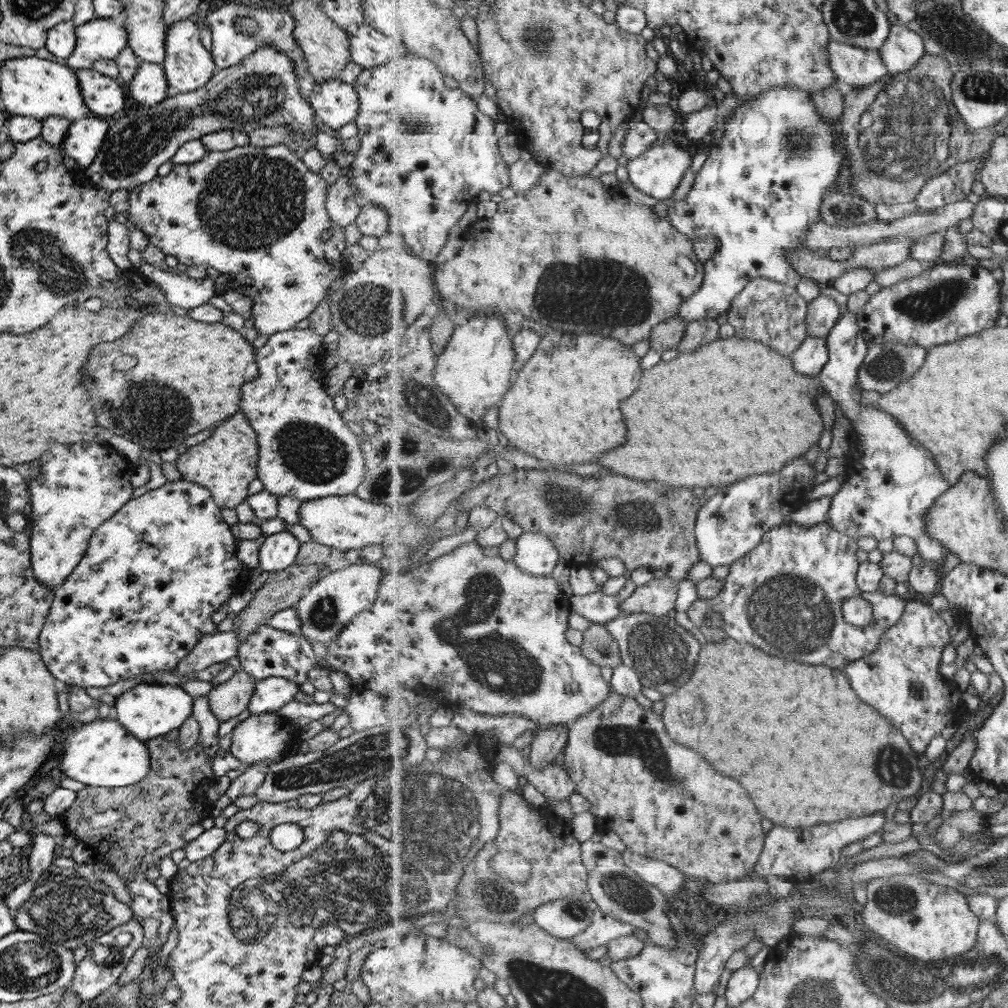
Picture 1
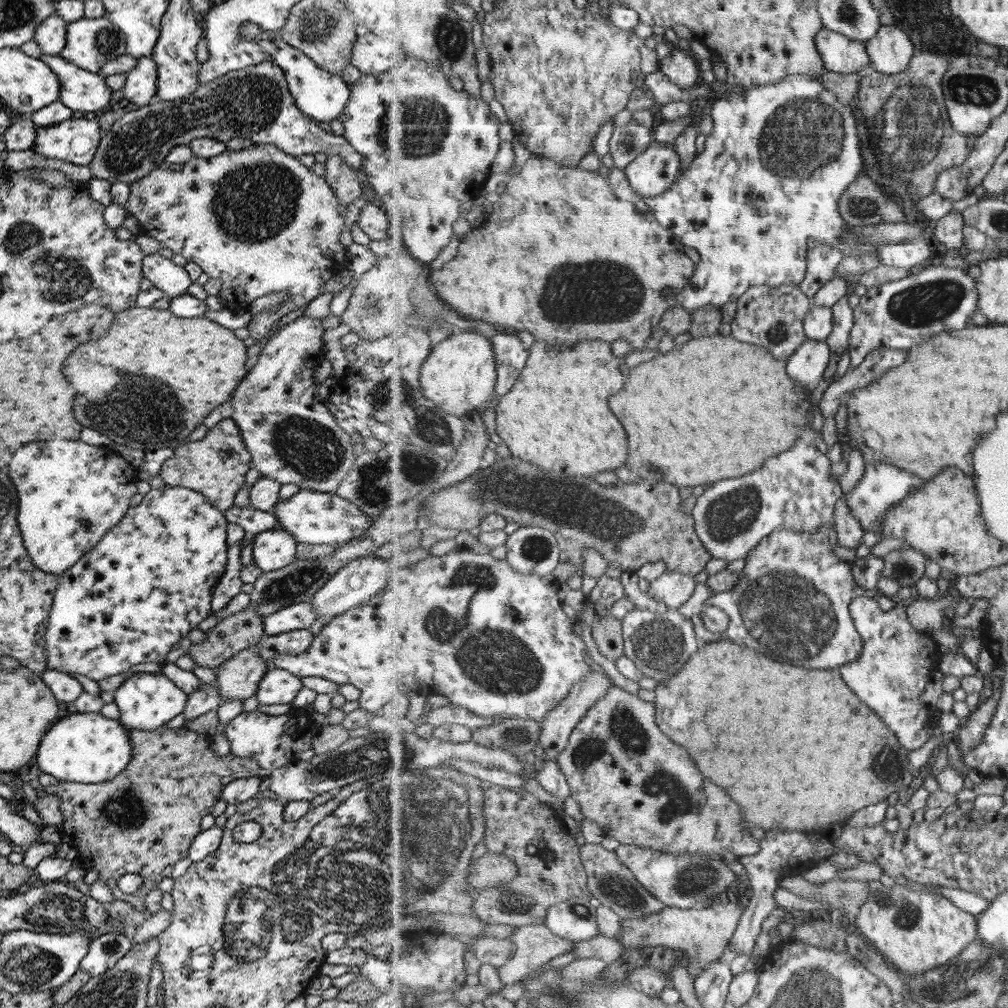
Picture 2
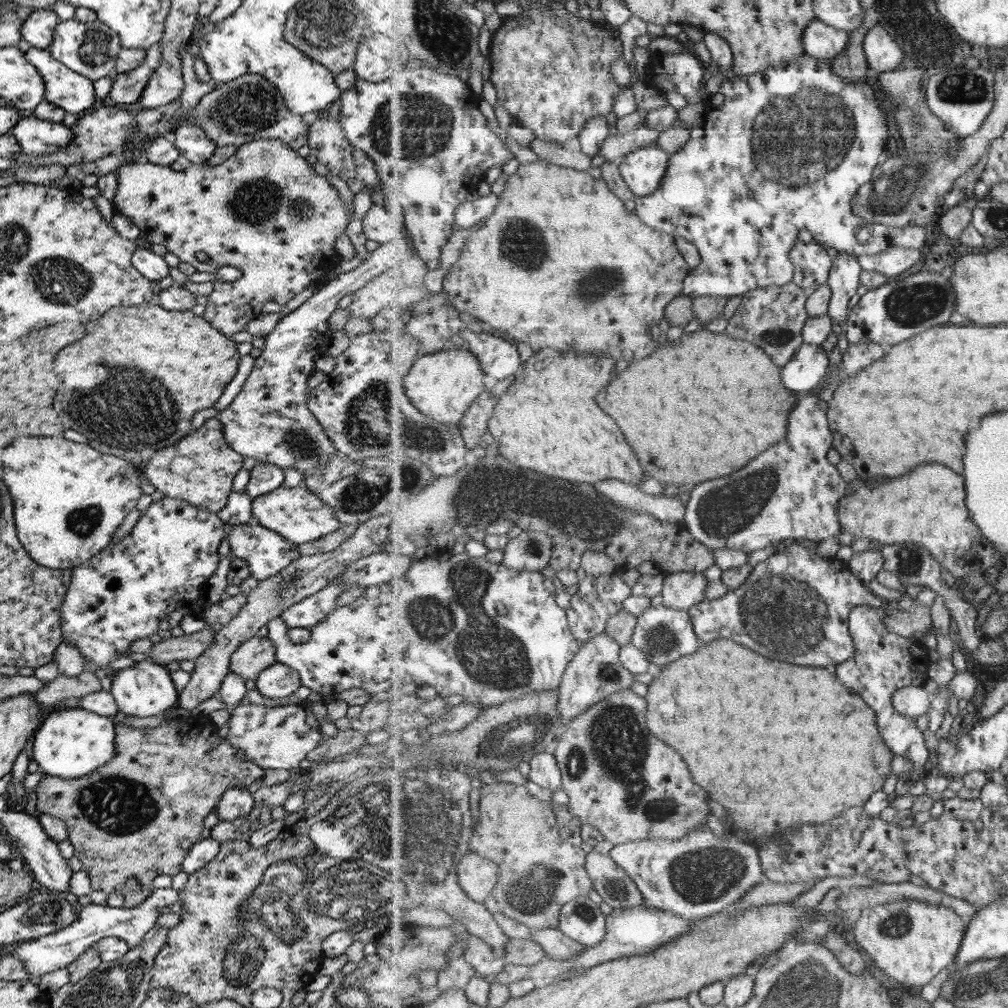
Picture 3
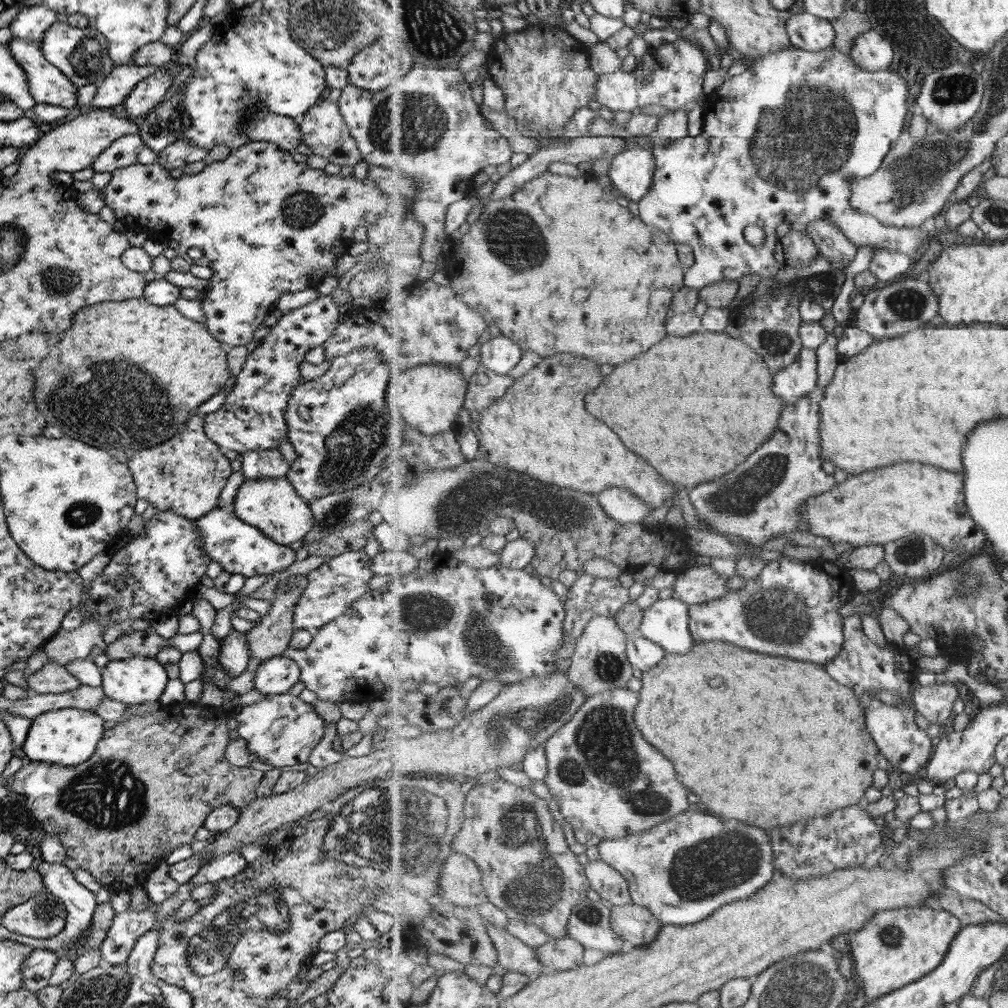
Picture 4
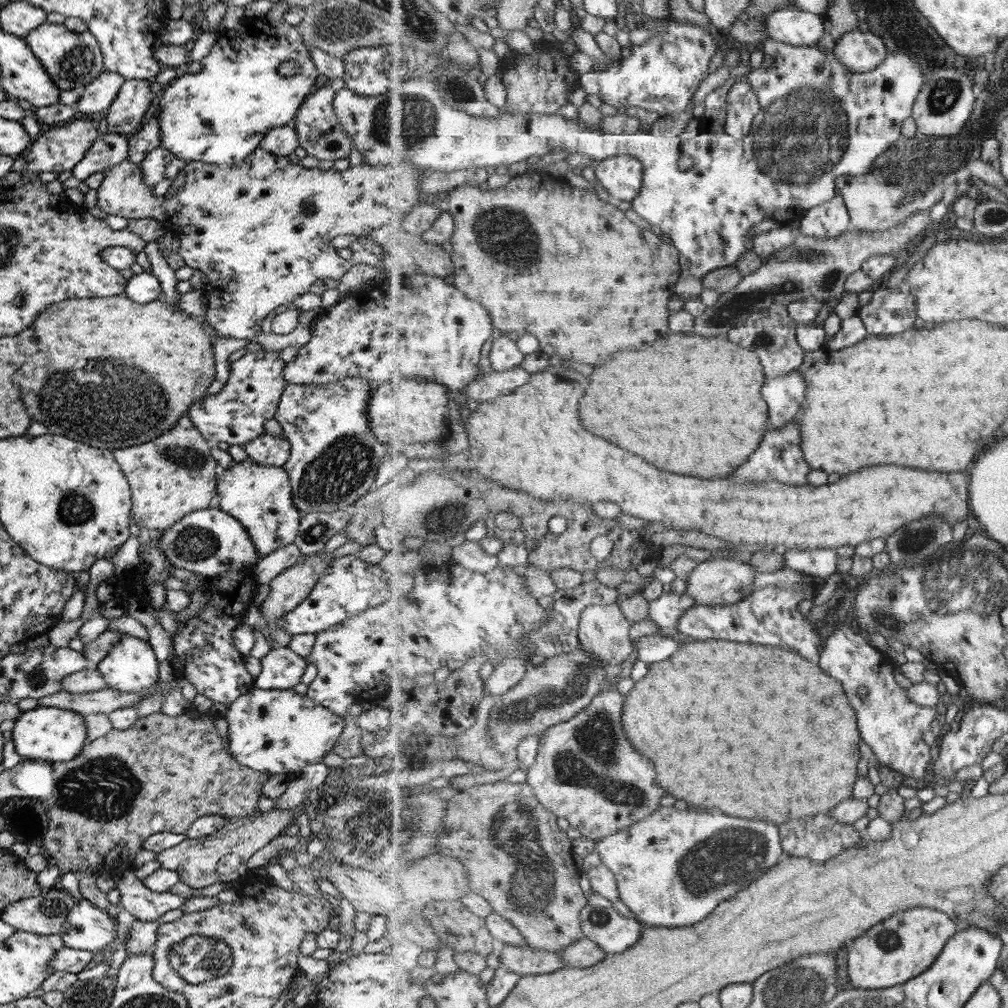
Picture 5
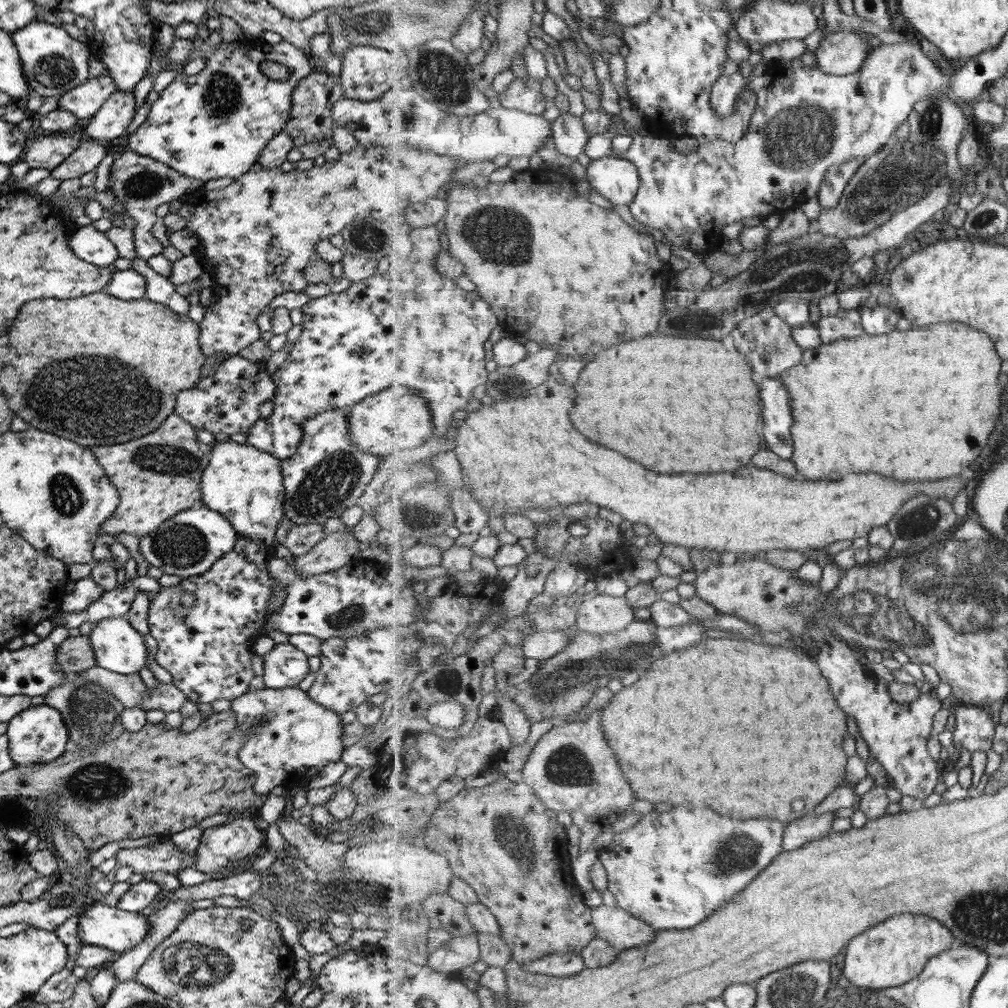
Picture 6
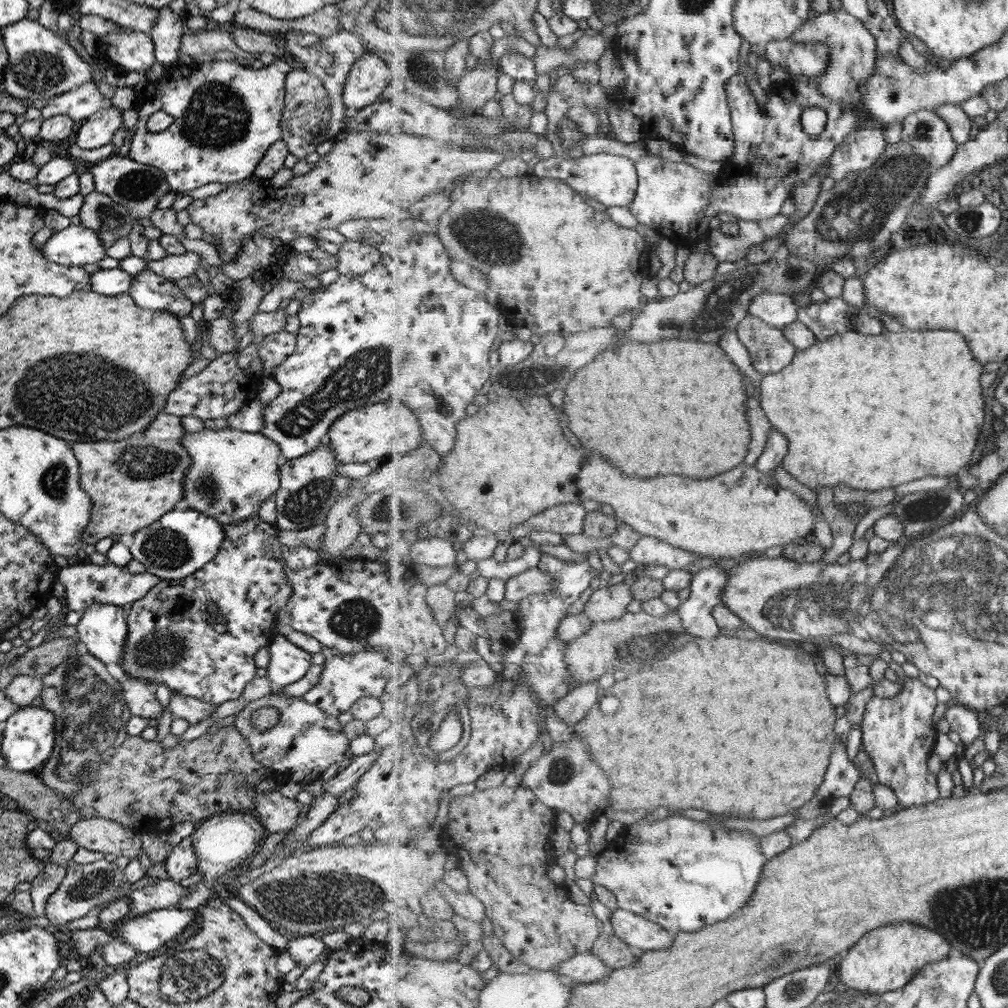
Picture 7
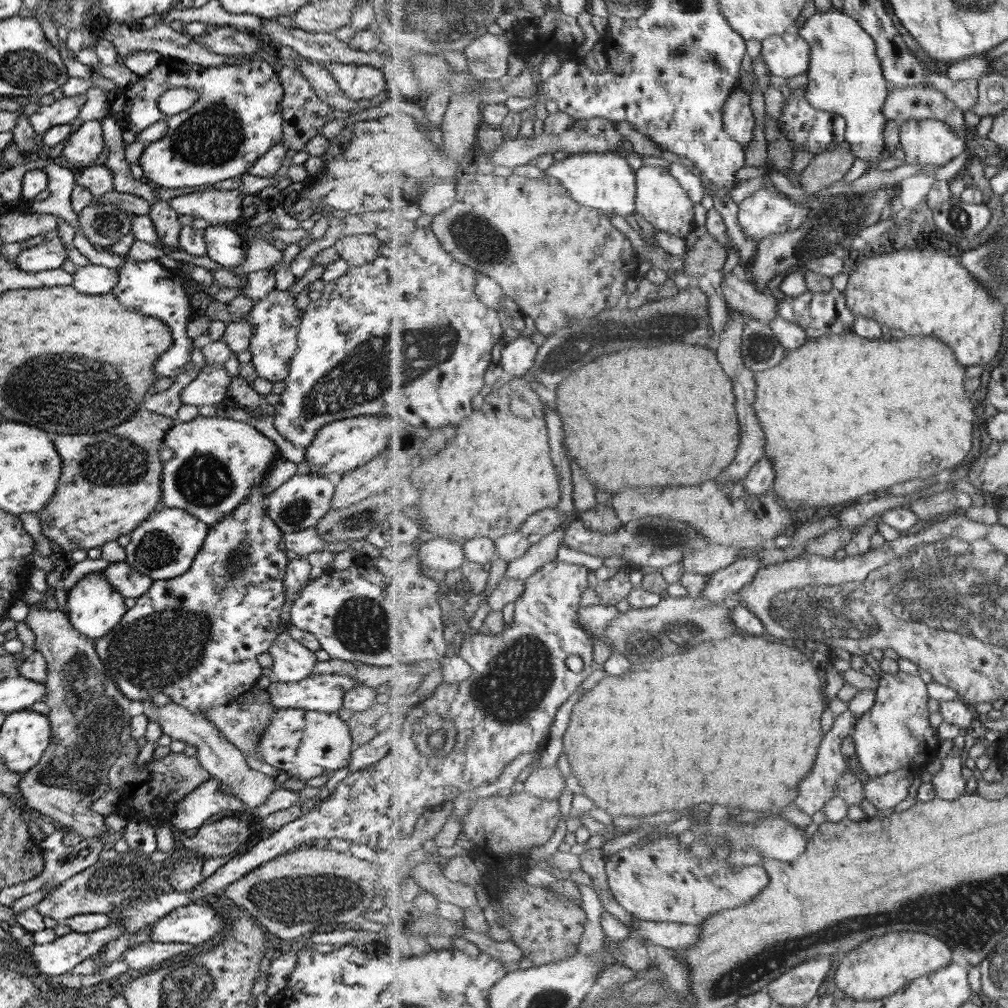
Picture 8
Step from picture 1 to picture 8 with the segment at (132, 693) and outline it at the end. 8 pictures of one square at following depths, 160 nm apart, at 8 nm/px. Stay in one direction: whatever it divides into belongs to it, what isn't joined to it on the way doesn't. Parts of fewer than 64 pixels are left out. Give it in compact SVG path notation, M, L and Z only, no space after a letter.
M99 571L89 572L81 576L66 594L66 615L71 626L81 634L88 636L93 642L111 630L125 612L123 597L101 576Z

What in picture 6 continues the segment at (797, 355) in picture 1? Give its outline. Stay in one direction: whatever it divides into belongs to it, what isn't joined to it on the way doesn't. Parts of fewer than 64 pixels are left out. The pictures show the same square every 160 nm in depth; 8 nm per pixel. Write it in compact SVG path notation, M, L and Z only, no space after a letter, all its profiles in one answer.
M779 378L759 380L763 386L761 398L763 398L763 422L765 422L765 438L769 440L768 447L771 452L781 459L791 460L794 455L794 439L792 438L792 426L794 414L790 407L790 394L787 387Z

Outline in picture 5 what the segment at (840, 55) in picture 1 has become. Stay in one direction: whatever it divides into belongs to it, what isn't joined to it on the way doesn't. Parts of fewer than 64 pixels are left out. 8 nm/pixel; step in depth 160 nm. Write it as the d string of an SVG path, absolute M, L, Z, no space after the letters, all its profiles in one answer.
M797 6L776 10L766 18L770 38L793 46L817 46L826 33L825 18Z

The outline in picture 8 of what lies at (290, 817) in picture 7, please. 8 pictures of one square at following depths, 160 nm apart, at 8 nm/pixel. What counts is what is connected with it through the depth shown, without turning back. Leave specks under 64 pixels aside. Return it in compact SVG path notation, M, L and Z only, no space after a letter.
M141 700L142 713L149 721L157 722L162 728L162 734L167 734L172 740L181 740L197 750L199 766L210 776L215 777L218 786L225 786L229 795L237 798L245 807L253 808L263 804L267 796L274 792L274 778L265 773L253 770L248 766L242 752L224 734L203 715L192 713L179 704L170 702L163 707L151 707L150 700Z

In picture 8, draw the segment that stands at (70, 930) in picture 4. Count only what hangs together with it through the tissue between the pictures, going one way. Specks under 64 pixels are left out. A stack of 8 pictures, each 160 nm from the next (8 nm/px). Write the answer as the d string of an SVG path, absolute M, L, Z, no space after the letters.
M196 903L178 906L149 926L149 941L199 944L223 931L221 913Z

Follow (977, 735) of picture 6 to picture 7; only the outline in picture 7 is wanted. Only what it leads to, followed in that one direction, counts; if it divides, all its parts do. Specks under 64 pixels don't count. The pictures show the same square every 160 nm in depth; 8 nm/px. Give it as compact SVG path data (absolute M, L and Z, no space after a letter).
M957 704L947 708L945 718L951 730L960 735L964 745L975 742L979 738L981 730L985 730L982 719L979 718L978 711L965 705Z

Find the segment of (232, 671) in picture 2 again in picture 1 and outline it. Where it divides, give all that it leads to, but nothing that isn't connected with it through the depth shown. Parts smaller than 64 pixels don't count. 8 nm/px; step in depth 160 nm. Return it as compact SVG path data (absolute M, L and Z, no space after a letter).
M241 668L221 684L211 687L206 697L217 722L236 717L246 709L255 683L256 680Z

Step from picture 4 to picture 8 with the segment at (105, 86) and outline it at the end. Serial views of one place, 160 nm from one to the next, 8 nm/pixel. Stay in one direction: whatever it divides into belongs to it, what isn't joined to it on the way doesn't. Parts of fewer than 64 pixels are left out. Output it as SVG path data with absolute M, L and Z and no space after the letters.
M85 93L71 97L64 95L55 99L49 105L40 105L28 121L36 134L42 135L48 128L58 124L67 124L70 120L79 118L79 110L85 102Z

